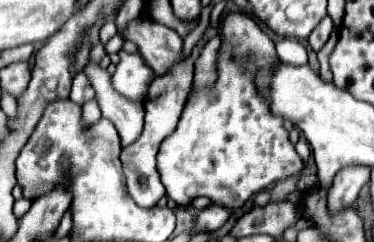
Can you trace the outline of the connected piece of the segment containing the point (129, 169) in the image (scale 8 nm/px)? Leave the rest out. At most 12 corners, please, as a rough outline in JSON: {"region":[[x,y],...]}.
{"region":[[208,28],[145,98],[143,132],[121,152],[129,196],[155,206],[165,188],[157,152],[177,126]]}

